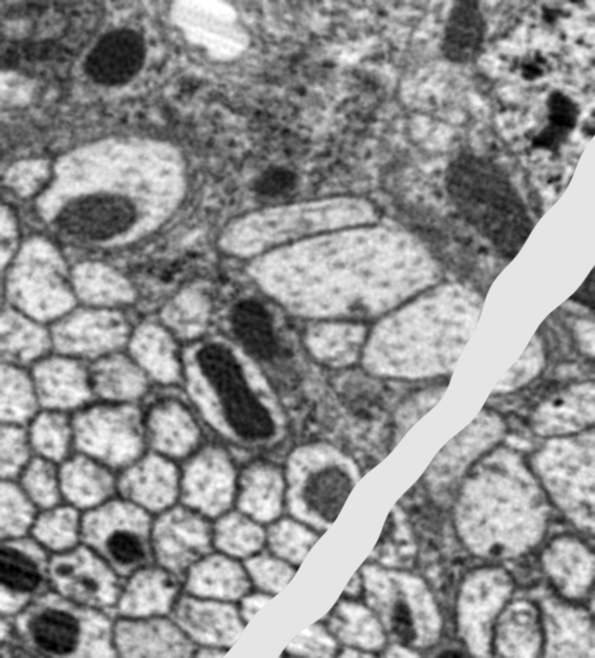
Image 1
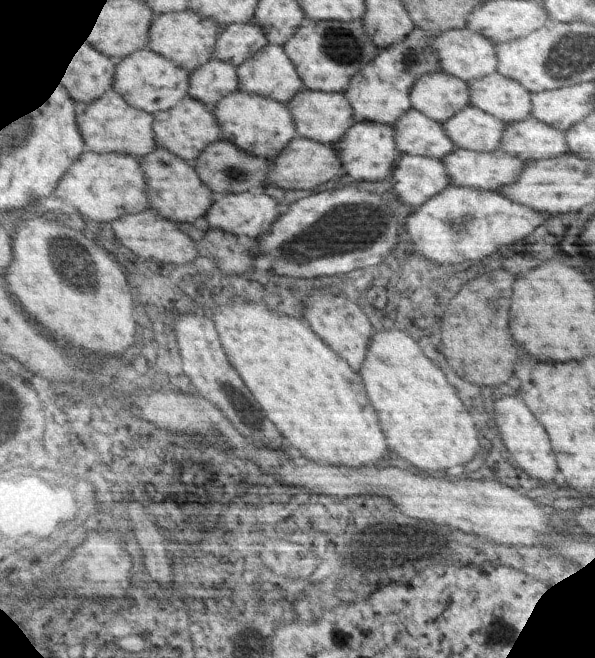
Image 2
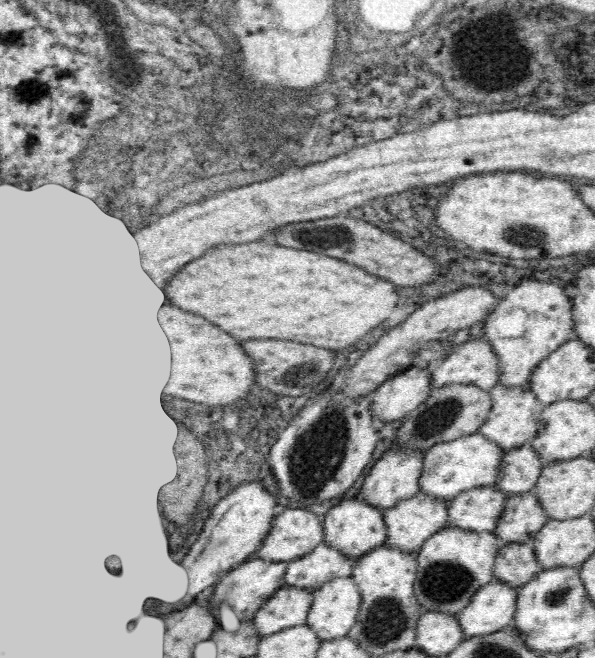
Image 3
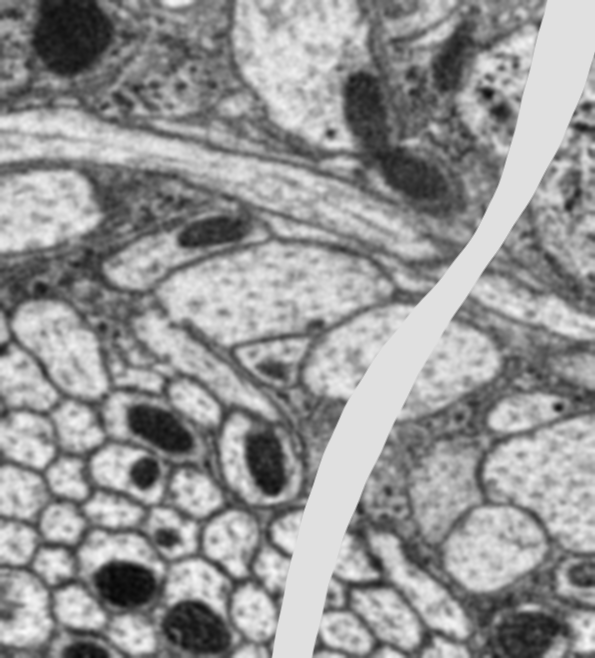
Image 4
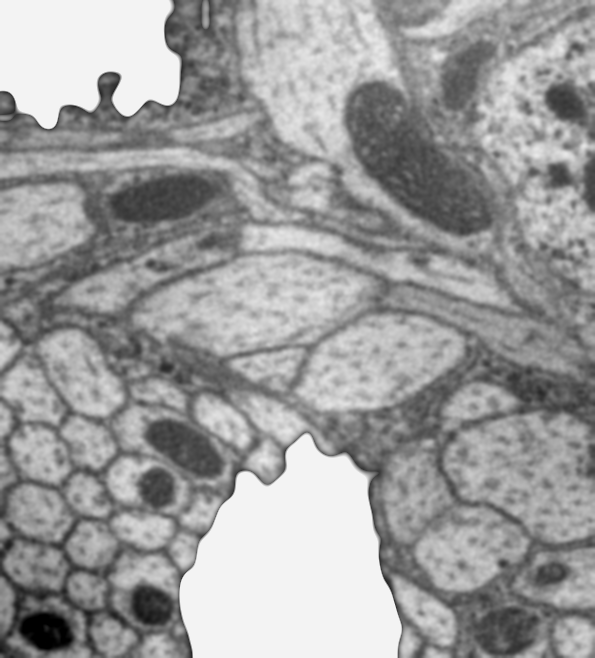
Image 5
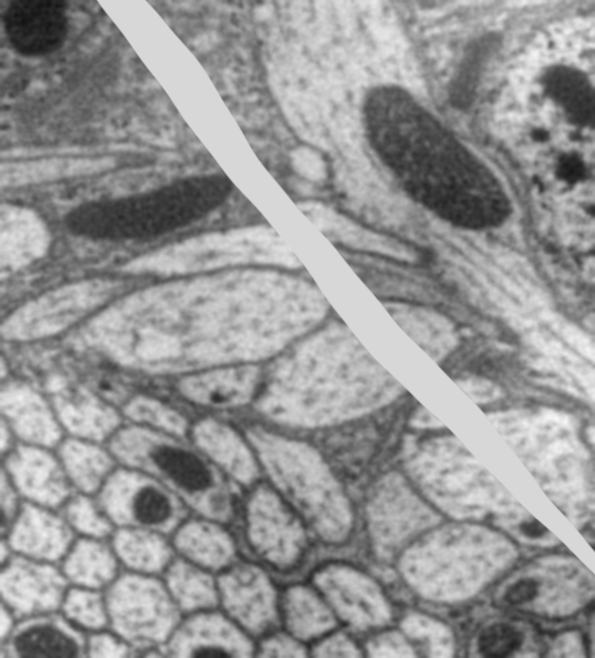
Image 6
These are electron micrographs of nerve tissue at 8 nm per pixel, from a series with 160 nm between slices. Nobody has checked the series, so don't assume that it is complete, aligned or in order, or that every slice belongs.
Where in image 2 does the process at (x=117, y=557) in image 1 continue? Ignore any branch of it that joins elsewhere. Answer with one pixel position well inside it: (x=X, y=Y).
(x=328, y=55)

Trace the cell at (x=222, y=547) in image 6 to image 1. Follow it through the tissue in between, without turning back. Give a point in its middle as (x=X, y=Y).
(x=170, y=430)

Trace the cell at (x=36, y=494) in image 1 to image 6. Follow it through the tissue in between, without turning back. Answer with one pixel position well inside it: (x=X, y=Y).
(x=93, y=565)

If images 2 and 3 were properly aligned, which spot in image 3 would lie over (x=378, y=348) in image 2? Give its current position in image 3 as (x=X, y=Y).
(x=223, y=369)

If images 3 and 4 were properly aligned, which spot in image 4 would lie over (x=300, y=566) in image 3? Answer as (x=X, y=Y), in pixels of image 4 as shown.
(x=277, y=558)

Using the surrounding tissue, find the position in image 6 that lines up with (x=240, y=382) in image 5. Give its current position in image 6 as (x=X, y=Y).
(x=225, y=395)

